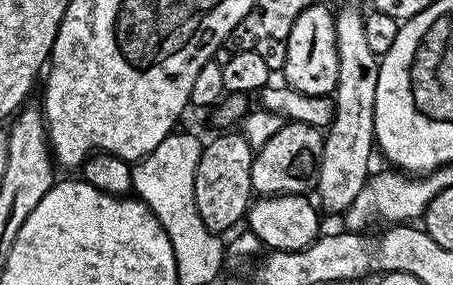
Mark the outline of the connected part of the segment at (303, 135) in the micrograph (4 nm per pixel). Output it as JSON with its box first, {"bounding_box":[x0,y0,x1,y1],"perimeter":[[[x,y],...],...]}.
{"bounding_box":[251,121,323,195],"perimeter":[[[289,121],[272,135],[261,148],[253,154],[251,163],[251,183],[257,195],[276,195],[278,193],[308,194],[316,190],[319,179],[319,167],[323,159],[322,130],[304,125],[298,121]]]}

